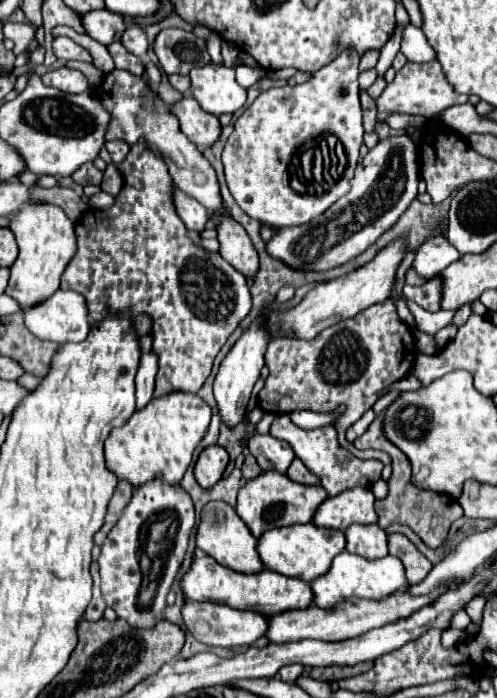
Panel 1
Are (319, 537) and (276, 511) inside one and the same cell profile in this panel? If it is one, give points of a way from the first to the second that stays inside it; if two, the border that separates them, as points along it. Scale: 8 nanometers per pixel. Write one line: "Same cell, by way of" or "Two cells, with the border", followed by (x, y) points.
Two cells, with the border (258, 539), (262, 538), (269, 530), (279, 529), (282, 527), (292, 525), (313, 523)

